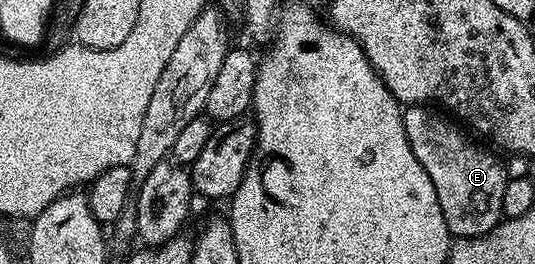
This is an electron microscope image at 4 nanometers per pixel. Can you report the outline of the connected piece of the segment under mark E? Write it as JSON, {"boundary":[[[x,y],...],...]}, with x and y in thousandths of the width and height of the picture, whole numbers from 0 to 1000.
{"boundary":[[[791,390],[763,398],[753,413],[753,477],[764,527],[764,557],[772,557],[779,617],[794,633],[802,693],[809,693],[824,814],[845,902],[908,898],[940,822],[936,754],[950,689],[942,614],[933,614],[908,564],[908,545],[893,549],[886,515],[871,519],[849,455],[834,458],[806,413],[811,409]]]}

